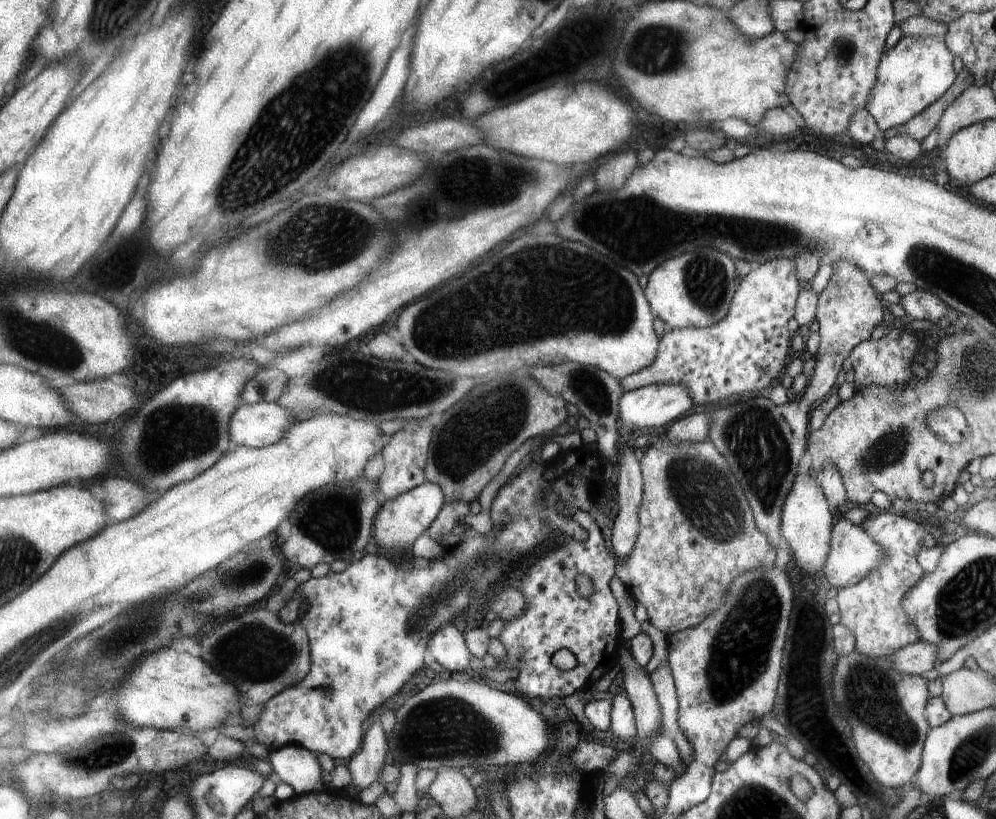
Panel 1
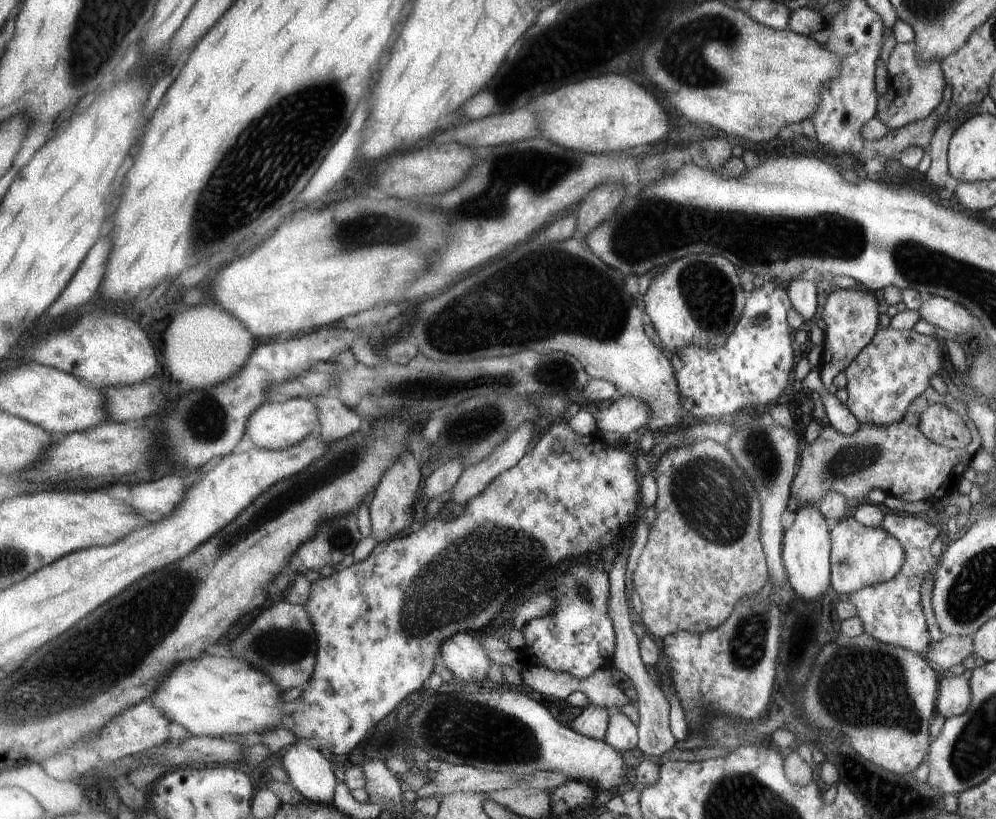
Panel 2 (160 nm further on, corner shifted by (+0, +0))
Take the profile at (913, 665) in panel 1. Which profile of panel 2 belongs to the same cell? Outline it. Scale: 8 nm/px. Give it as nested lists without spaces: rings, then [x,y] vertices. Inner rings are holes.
[[[972,635],[946,636],[938,643],[929,644],[925,656],[927,660],[933,661],[939,670],[942,670],[953,664],[959,664],[971,652],[973,652]]]

